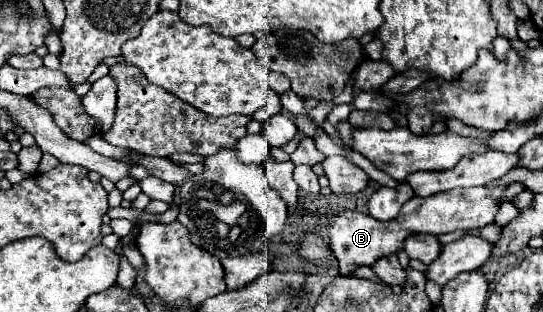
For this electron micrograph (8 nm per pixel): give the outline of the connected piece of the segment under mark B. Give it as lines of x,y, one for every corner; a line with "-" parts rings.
501,184
501,186
477,186
477,188
453,188
453,190
447,190
447,192
437,192
433,196
413,196
411,200
407,200
403,206
401,206
401,212
397,218
393,220
377,220
369,214
361,214
361,212
351,212
351,210
345,210
333,218
327,218
327,232
329,232
329,240
331,240
331,250
333,254
337,256
339,260
339,272
341,274
351,274
351,270
359,264
363,266
371,266
377,258
381,256
389,256
393,252
399,252
403,248
403,240
409,236
409,234
445,234
445,232
455,232
455,230
471,230
471,228
481,228
481,226
487,226
495,220
495,214
499,212
501,204
505,200
501,200
501,196
507,192
507,186

